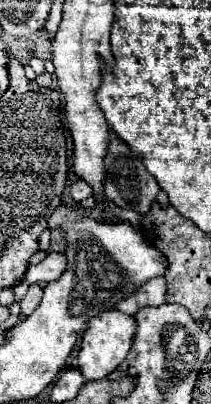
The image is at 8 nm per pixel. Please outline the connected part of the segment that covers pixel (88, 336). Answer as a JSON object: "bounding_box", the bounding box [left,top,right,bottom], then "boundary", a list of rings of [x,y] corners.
{"bounding_box":[79,310,135,380],"boundary":[[[107,310],[91,318],[89,328],[83,334],[81,350],[79,350],[79,370],[87,380],[101,380],[109,372],[113,372],[129,354],[129,348],[135,340],[135,318],[123,314],[119,310]]]}

